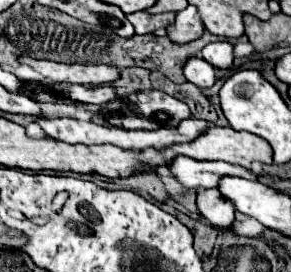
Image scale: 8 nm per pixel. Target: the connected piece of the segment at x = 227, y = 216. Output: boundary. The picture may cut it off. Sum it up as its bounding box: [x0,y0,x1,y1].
[197,187,235,229]

